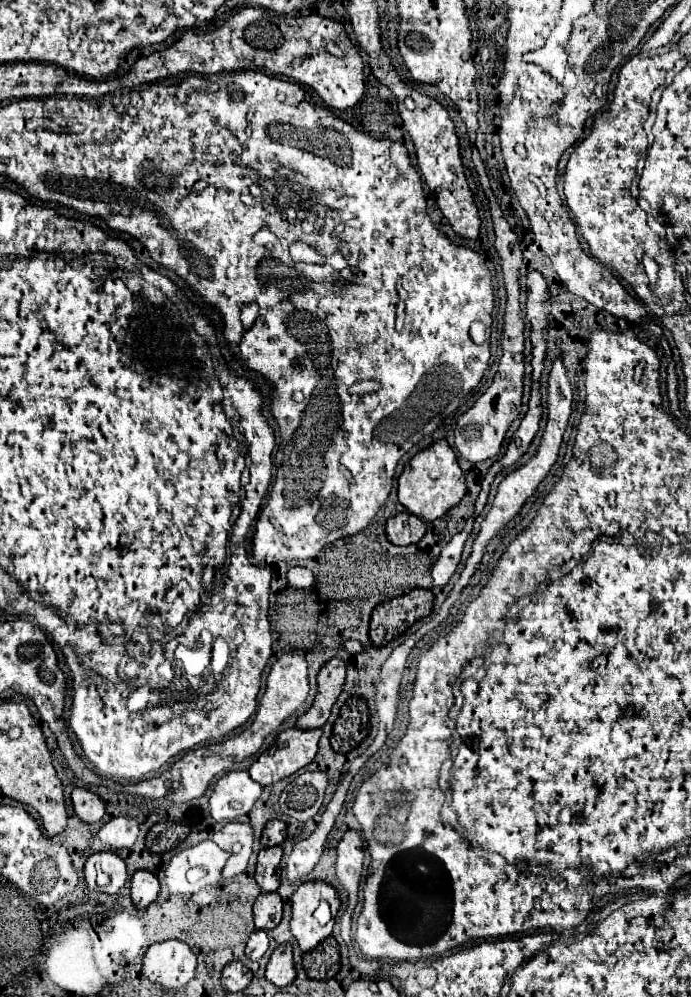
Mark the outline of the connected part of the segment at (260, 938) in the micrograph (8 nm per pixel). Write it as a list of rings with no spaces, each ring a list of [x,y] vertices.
[[[253,931],[249,941],[247,941],[247,949],[245,949],[245,955],[253,961],[261,959],[267,951],[267,945],[269,945],[269,939],[267,939],[267,933],[265,931]]]

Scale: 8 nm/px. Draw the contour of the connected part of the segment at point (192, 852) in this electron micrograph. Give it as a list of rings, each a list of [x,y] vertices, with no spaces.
[[[211,839],[177,853],[165,871],[169,891],[191,895],[203,887],[217,885],[223,879],[221,871],[229,855],[229,851],[221,849]]]

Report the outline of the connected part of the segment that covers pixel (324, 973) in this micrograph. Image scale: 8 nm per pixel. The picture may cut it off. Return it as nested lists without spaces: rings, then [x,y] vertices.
[[[327,937],[313,951],[305,953],[303,967],[311,979],[317,979],[317,981],[333,979],[341,969],[341,955],[339,955],[337,941],[333,937]]]

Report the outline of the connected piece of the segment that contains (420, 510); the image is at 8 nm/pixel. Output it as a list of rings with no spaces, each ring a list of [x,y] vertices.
[[[445,439],[437,441],[435,445],[431,445],[425,451],[419,451],[411,463],[411,469],[405,469],[399,477],[399,501],[403,503],[403,507],[417,515],[419,519],[431,523],[439,517],[443,517],[451,507],[455,507],[463,495],[467,493],[465,487],[465,475],[457,463],[457,457],[453,453],[453,449],[449,447],[449,443]]]

